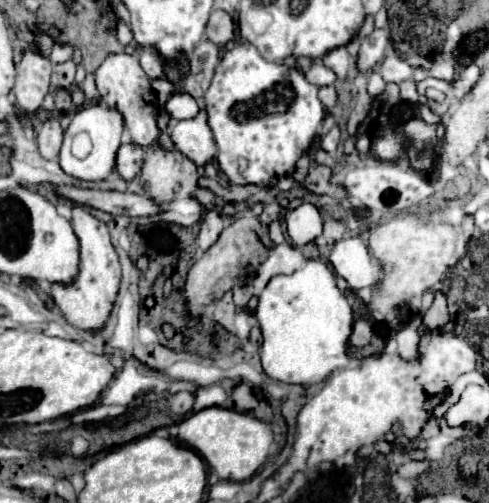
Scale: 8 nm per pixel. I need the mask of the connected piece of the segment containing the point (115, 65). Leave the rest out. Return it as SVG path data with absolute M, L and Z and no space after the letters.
M110 54L100 66L98 70L94 72L94 78L96 78L96 88L98 88L98 94L102 98L102 102L108 106L108 108L114 108L122 114L124 118L124 128L128 130L130 138L134 144L138 146L150 146L156 142L160 130L156 126L156 112L158 112L158 106L156 106L156 96L150 88L150 80L148 76L144 74L140 62L138 62L138 56L134 54Z

